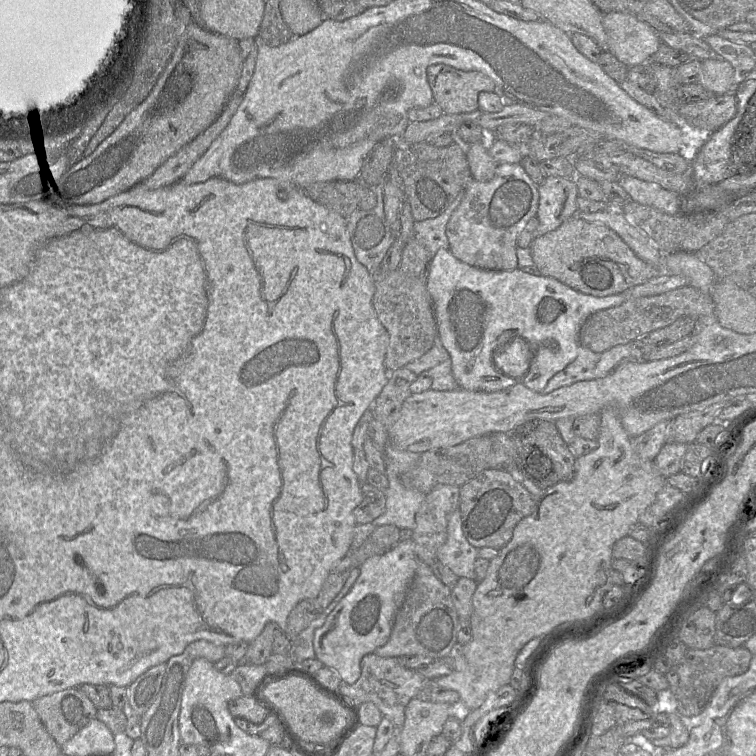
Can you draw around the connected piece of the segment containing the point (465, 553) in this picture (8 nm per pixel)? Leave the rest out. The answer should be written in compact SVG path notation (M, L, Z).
M454 510L448 517L447 539L437 551L437 560L450 568L459 578L475 580L475 561L478 550L466 539L461 513Z

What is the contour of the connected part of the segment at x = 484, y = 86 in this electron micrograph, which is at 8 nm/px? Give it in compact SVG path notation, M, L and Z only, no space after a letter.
M445 64L426 69L433 102L443 114L463 114L478 110L480 92L495 92L495 83L478 71L462 71Z

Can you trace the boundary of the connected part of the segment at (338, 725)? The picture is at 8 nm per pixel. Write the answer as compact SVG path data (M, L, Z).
M292 676L273 682L265 688L264 695L281 710L292 730L308 744L335 746L355 720L350 709L327 698L314 683L302 677Z

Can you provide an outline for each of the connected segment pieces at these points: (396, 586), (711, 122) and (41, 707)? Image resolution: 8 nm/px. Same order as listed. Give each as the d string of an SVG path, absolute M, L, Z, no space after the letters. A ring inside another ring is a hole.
M404 537L382 555L367 559L349 593L337 604L325 623L314 633L316 658L324 666L338 671L342 681L354 684L361 675L361 660L384 645L390 637L394 620L401 608L417 569L418 558L411 537Z
M727 93L684 104L680 109L680 115L691 125L713 132L731 120L736 111L736 98L733 93Z
M78 688L43 696L32 702L32 705L60 748L96 718L98 711L93 702Z

